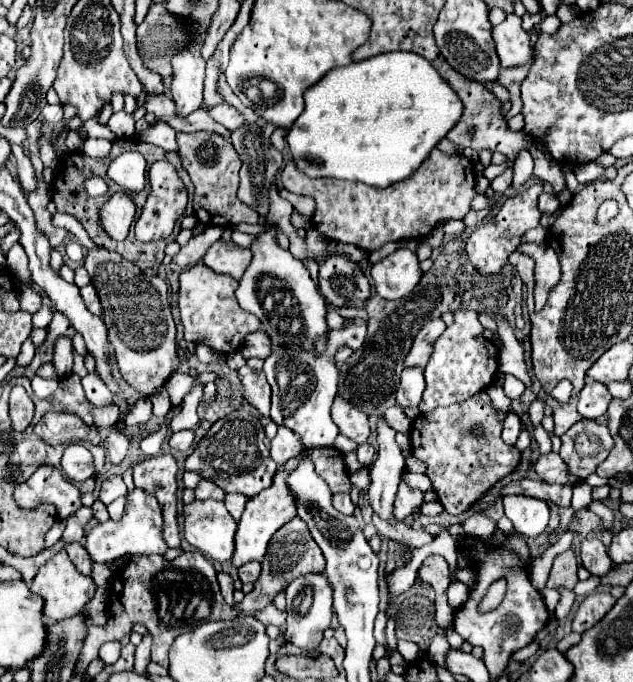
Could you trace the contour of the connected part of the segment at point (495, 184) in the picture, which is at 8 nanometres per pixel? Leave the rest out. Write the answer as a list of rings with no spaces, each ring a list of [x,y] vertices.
[[[502,173],[502,175],[498,175],[496,179],[492,179],[490,181],[490,187],[494,189],[494,191],[498,191],[498,193],[502,193],[502,191],[506,191],[506,187],[512,183],[512,173]]]

